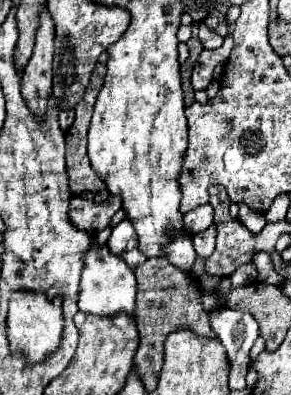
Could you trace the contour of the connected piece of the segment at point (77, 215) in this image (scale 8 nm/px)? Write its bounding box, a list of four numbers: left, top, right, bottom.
[69,195,121,235]

